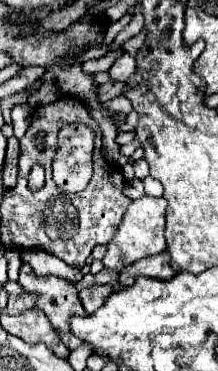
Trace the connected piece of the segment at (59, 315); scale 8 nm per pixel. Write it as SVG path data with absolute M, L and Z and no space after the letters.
M24 262L20 267L18 283L27 293L37 296L35 308L45 312L63 344L71 350L79 348L81 340L77 340L73 332L69 332L69 316L85 316L77 288L57 276L37 277L31 266Z

